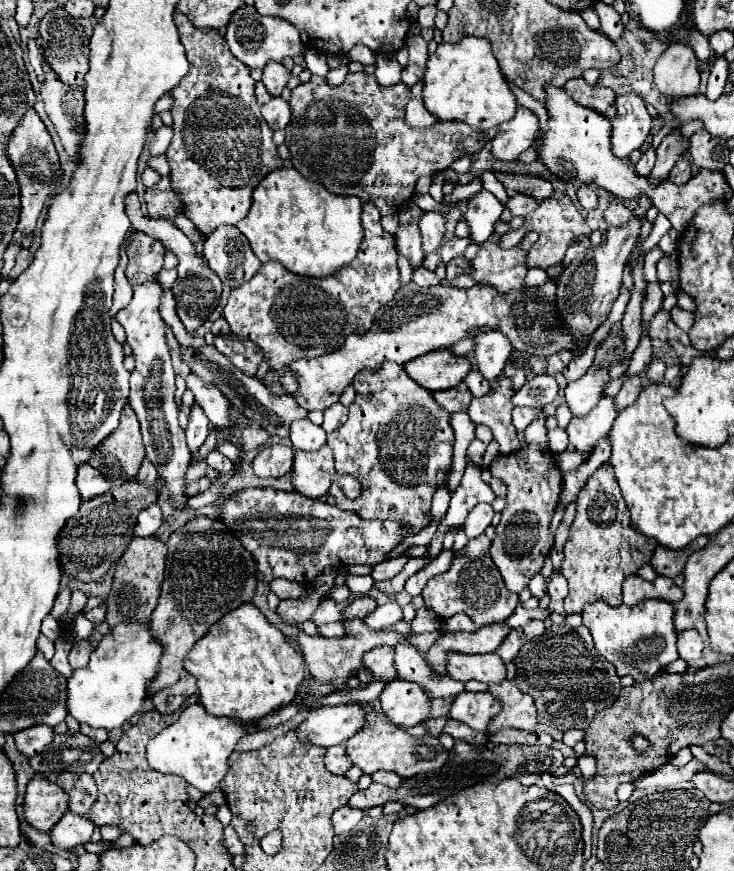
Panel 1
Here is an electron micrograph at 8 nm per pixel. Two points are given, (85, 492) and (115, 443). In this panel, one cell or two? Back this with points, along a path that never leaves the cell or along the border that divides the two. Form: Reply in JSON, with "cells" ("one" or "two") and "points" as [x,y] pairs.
{"cells":"two","points":[[88,463],[90,463],[94,468],[97,468],[98,472],[100,472],[100,474],[104,476],[106,480],[110,480],[112,484]]}

